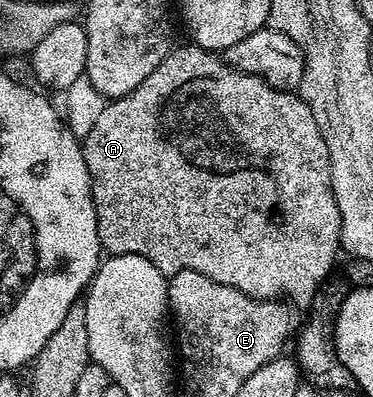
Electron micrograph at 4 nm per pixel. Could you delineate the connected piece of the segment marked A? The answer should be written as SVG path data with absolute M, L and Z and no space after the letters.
M198 46L190 47L176 47L168 52L161 66L157 66L157 70L153 70L153 74L149 74L149 78L145 78L137 90L122 96L120 100L110 101L101 111L93 130L81 140L85 166L91 179L91 201L95 207L97 234L102 251L111 256L145 258L165 278L176 276L178 272L205 274L213 282L241 290L256 300L275 300L282 297L279 296L282 292L287 292L286 299L292 305L295 303L303 310L310 309L311 300L324 281L332 275L335 255L341 252L341 218L331 189L329 150L317 126L317 118L313 118L313 110L309 110L302 96L294 91L275 89L260 76L236 71L214 51Z

